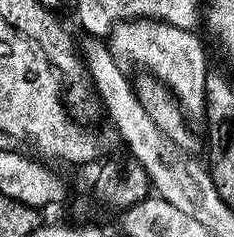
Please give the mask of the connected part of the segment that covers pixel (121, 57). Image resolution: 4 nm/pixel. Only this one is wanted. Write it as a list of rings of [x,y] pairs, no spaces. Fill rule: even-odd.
[[[120,20],[110,30],[107,43],[111,54],[116,60],[125,66],[134,64],[135,67],[141,68],[137,70],[144,70],[148,75],[156,76],[173,93],[182,109],[186,113],[192,114],[192,112],[200,113],[205,107],[205,73],[207,65],[205,65],[205,48],[201,45],[201,40],[196,36],[197,34],[196,31],[187,28],[165,24],[162,20]]]

